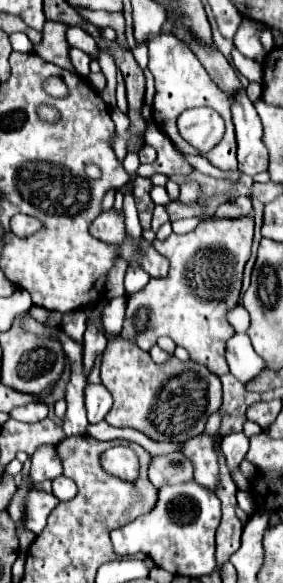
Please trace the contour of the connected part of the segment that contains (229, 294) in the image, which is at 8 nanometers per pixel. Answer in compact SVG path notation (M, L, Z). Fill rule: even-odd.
M253 213L247 217L239 219L211 219L203 217L201 223L197 225L195 231L185 233L185 235L175 235L171 233L165 241L155 239L153 247L165 255L171 261L171 271L165 279L151 279L149 287L145 291L139 291L137 295L129 295L127 301L127 317L123 325L121 337L127 341L133 341L137 347L143 351L149 351L161 335L171 337L179 347L185 347L191 355L191 361L207 367L215 375L225 375L229 373L227 361L225 361L225 341L229 335L233 335L233 327L227 323L225 315L229 307L239 303L239 291L241 291L241 279L243 279L243 267L251 255L251 243L253 243ZM147 307L149 317L145 323L145 329L139 331L135 325L135 313Z

